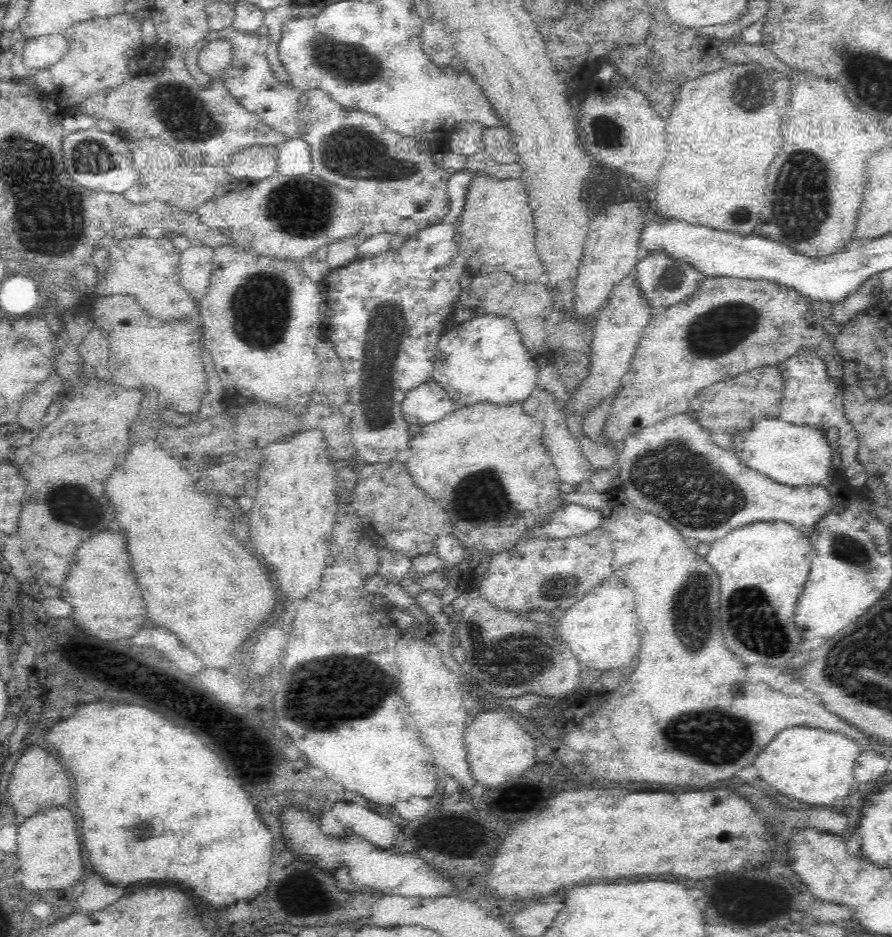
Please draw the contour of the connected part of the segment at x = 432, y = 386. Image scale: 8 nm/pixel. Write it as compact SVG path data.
M426 382L407 392L401 402L401 413L408 425L424 426L442 420L458 407L438 383Z

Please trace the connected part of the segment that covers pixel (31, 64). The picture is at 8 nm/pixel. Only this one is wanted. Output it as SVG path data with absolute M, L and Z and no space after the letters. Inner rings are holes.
M62 33L40 35L25 42L23 46L23 64L26 68L46 68L56 64L68 50L68 42Z

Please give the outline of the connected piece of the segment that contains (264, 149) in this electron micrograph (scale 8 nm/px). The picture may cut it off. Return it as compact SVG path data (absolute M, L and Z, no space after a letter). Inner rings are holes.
M277 144L250 145L240 147L232 154L232 164L228 164L228 174L234 178L265 180L276 174L278 167Z

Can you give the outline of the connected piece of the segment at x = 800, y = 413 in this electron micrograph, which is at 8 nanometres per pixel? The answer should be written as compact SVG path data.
M808 346L800 347L795 353L784 362L777 365L778 373L783 380L783 393L779 405L782 422L788 422L796 426L809 426L825 432L836 428L838 430L838 445L841 453L841 466L845 470L846 478L850 486L862 488L867 482L867 474L858 466L855 454L858 450L858 433L847 421L843 409L843 389L831 378L828 372L828 362Z

